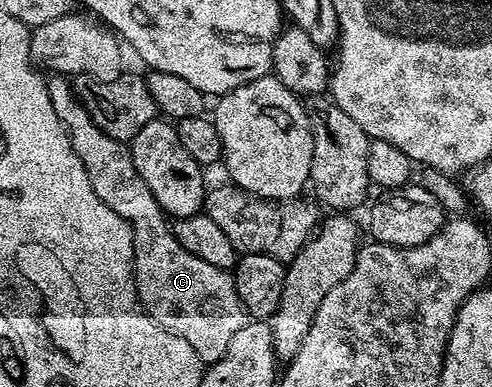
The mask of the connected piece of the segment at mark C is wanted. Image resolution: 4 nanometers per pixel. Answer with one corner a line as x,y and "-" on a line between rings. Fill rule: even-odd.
53,74
45,85
51,106
55,106
55,114
65,127
79,162
83,162
95,194
131,226
133,281
142,308
160,328
190,344
202,365
214,364
223,358
231,338
247,323
247,313
232,275
226,269
211,266
211,262
203,262
203,258
195,258
191,250
183,250
165,212
155,202
155,194
151,194
147,182
135,170
130,145
111,138
95,123
73,93
72,83
60,74

